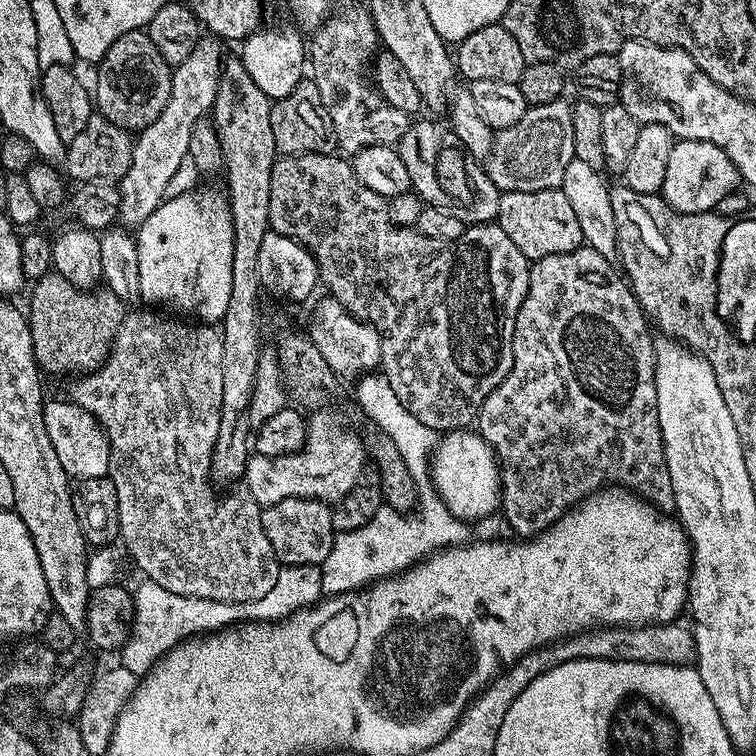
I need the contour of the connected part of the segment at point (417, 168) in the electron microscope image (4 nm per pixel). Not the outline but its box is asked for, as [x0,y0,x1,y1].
[398,120,500,225]

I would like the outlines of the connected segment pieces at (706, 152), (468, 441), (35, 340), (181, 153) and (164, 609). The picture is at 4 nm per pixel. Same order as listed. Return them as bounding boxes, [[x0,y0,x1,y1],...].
[[662,139,740,216],[431,430,500,522],[26,270,126,376],[118,38,222,226],[118,564,323,676]]

